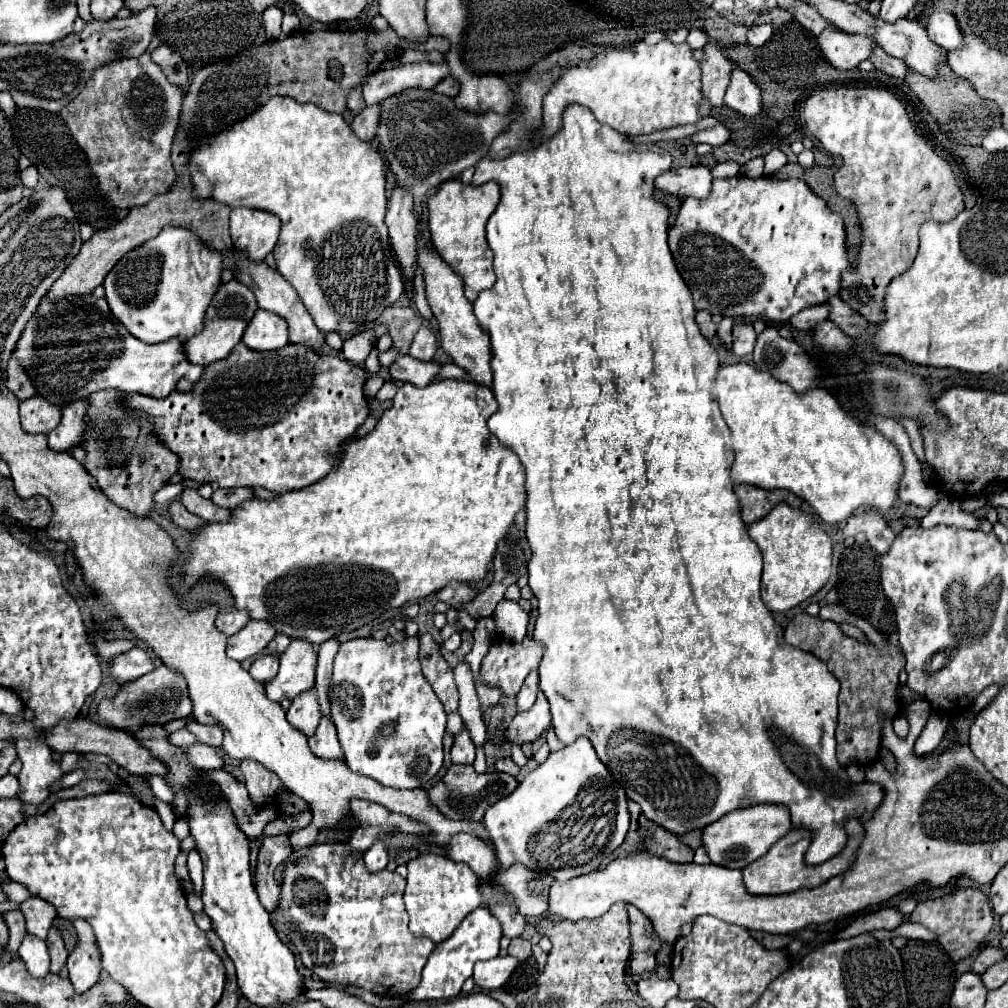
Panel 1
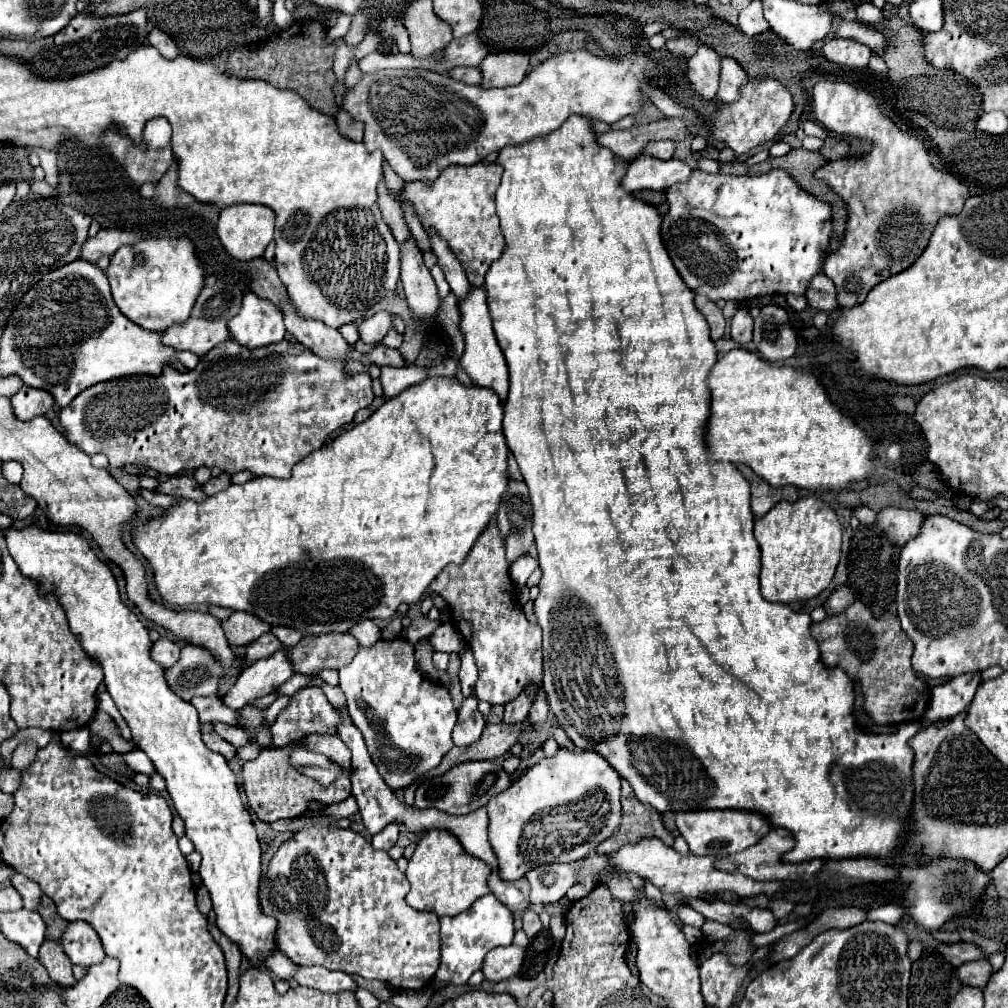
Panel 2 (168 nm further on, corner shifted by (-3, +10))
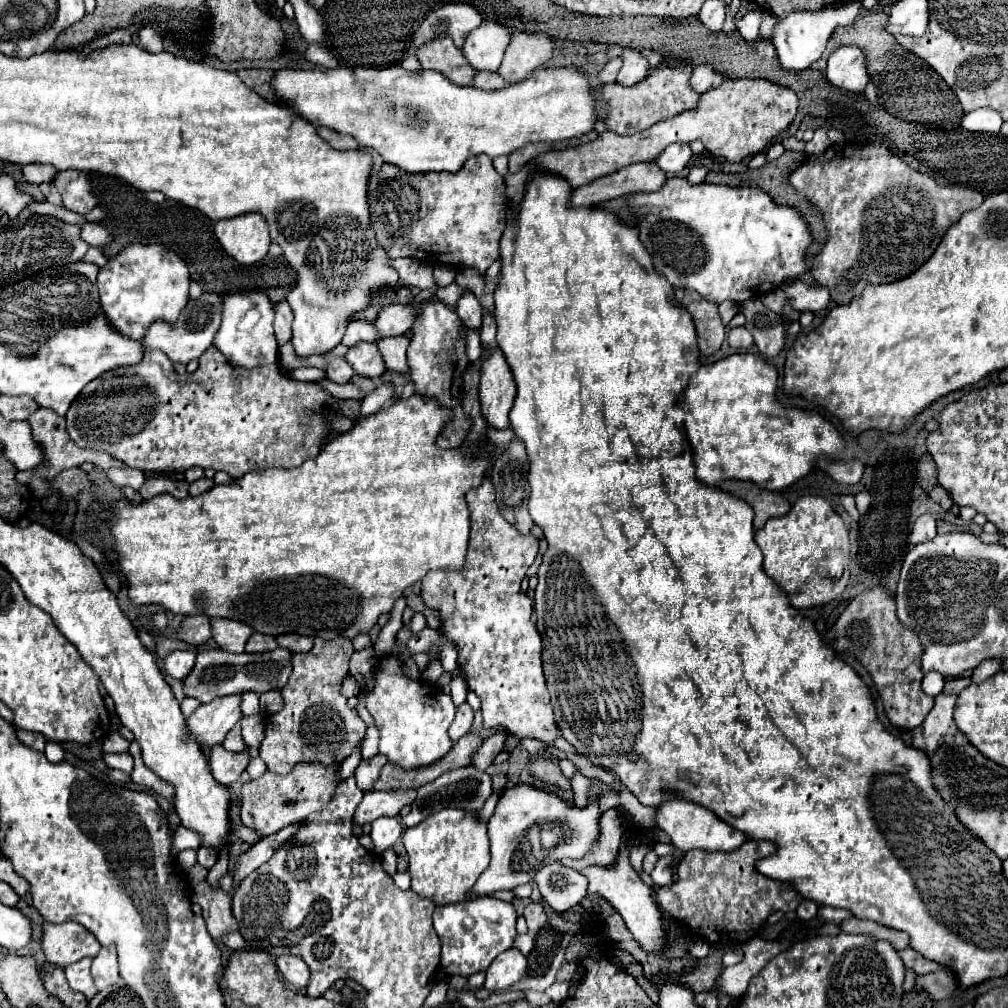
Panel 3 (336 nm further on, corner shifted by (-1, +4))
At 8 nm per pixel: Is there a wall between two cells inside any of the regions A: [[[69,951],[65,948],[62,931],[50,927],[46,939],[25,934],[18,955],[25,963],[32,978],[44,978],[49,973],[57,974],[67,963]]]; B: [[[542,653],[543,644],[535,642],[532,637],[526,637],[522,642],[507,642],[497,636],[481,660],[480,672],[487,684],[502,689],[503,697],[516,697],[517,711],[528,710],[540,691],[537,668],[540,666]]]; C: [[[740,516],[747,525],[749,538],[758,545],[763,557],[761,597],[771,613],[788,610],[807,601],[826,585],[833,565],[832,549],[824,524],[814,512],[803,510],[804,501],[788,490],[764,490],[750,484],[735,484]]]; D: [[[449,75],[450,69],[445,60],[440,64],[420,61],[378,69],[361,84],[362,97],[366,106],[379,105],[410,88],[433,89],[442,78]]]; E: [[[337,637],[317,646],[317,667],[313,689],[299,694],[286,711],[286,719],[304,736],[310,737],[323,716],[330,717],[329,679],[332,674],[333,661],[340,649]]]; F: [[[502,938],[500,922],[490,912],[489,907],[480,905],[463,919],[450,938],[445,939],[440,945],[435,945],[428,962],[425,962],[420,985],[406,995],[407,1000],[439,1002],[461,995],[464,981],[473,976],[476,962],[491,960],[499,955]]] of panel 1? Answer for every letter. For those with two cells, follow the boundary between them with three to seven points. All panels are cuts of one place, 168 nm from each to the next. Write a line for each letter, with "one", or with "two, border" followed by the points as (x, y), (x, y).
A: two, border (45, 939), (50, 959), (50, 972)
B: two, border (536, 670), (534, 669), (523, 680), (516, 697)
C: two, border (802, 508), (796, 508), (785, 502), (780, 502), (758, 520), (747, 525)
D: one
E: two, border (314, 688), (318, 702), (323, 715)
F: one

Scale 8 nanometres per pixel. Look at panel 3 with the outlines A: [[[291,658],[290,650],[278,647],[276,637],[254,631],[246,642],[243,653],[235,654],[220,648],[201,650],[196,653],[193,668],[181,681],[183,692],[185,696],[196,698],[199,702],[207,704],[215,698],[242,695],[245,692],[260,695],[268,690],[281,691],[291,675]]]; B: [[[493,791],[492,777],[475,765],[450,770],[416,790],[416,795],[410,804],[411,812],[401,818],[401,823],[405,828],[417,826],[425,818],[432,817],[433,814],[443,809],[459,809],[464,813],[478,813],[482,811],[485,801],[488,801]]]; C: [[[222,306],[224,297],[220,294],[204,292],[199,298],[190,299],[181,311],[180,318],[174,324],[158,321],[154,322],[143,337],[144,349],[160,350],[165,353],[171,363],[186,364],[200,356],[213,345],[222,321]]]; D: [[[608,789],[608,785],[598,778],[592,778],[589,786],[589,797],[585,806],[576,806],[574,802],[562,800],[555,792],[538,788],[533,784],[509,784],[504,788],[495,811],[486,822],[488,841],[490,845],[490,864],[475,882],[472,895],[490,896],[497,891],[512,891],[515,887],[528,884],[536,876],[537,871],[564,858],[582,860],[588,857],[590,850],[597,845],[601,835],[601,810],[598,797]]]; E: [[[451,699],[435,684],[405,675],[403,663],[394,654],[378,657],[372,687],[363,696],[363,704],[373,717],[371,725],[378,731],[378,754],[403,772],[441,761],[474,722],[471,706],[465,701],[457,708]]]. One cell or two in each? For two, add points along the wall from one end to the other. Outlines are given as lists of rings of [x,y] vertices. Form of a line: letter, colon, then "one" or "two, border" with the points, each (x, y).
A: two, border (278, 647), (268, 652), (249, 653), (244, 651)
B: one
C: one
D: one
E: two, border (456, 707), (454, 717), (447, 730), (448, 736), (453, 743)

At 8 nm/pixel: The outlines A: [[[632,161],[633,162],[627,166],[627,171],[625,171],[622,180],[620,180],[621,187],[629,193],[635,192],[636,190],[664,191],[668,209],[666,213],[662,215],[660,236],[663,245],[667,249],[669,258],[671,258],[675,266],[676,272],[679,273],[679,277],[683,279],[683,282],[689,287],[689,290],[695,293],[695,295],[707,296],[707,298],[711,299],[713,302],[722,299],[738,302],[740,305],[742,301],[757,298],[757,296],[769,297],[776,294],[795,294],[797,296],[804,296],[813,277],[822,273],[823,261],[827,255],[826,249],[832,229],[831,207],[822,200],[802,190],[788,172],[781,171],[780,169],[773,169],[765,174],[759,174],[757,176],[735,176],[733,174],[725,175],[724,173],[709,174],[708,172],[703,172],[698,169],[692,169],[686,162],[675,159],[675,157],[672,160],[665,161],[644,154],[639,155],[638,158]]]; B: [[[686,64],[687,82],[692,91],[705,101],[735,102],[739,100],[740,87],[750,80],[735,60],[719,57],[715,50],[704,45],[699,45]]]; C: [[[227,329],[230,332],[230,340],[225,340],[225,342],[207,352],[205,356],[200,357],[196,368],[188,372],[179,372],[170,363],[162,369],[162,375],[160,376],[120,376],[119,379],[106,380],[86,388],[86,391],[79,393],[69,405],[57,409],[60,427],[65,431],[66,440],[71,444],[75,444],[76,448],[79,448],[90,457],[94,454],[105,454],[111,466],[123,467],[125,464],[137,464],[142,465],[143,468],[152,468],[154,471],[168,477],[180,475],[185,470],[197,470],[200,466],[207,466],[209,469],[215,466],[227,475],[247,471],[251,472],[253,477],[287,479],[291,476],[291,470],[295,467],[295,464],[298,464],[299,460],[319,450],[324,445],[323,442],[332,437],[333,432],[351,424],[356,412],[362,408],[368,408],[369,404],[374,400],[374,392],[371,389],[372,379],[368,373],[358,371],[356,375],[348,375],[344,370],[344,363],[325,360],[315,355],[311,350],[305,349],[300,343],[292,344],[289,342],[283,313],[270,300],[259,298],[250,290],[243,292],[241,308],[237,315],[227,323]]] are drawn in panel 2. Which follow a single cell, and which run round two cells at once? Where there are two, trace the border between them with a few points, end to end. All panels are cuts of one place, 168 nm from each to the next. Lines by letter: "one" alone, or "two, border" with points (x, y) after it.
A: two, border (694, 169), (688, 179), (674, 183), (663, 190)
B: two, border (720, 57), (717, 86), (718, 98)
C: two, border (286, 338), (275, 343), (253, 348), (246, 347), (235, 339), (230, 339)

